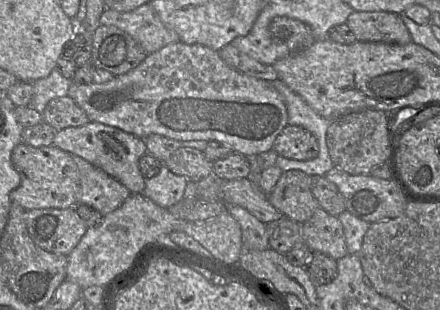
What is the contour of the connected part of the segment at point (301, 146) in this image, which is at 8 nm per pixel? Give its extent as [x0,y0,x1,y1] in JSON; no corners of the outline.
[273,125,319,161]

